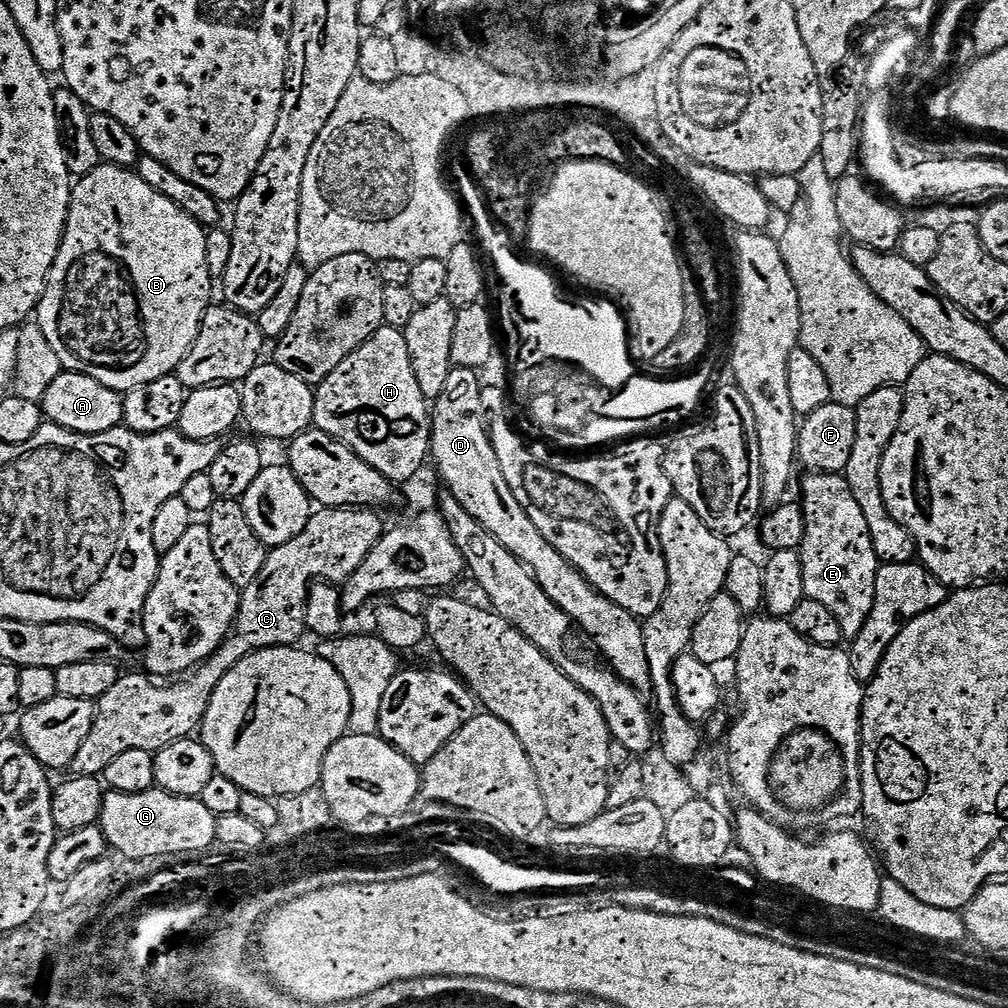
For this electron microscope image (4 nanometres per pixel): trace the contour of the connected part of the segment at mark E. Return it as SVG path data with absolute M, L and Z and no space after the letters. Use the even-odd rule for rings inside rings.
M809 471L804 480L804 500L802 507L807 515L808 535L798 551L804 570L804 594L807 599L822 602L840 622L845 637L855 638L870 618L876 602L876 583L880 573L881 558L872 541L872 527L868 524L854 490L848 484L847 475L839 472Z

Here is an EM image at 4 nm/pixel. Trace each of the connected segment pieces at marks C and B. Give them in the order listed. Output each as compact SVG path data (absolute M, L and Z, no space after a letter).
M320 508L313 511L308 520L308 525L290 542L279 544L277 548L269 551L266 558L266 566L262 566L262 574L250 582L248 588L243 589L240 598L240 612L236 615L236 623L228 637L209 660L205 660L199 668L195 669L187 677L188 684L184 682L161 682L143 671L121 674L118 682L114 682L111 690L106 690L100 700L95 701L96 718L90 734L86 736L86 742L82 744L78 754L74 756L74 762L70 769L73 776L100 776L118 754L126 754L126 750L146 750L150 753L160 752L166 746L170 746L179 740L187 740L192 732L201 727L204 715L212 701L214 690L218 682L242 658L246 658L251 652L260 652L264 648L282 648L296 646L300 639L306 636L308 623L306 622L306 608L308 606L308 590L314 582L327 582L337 586L343 585L360 566L366 562L366 556L380 537L386 531L386 524L380 521L381 513L371 508Z
M104 162L90 174L79 177L72 186L72 201L68 211L68 221L64 227L64 237L58 250L58 258L54 258L54 266L48 275L40 305L34 313L35 323L39 324L42 333L50 342L51 349L58 354L63 371L81 372L102 382L102 386L113 388L115 392L121 394L129 392L131 388L146 386L146 382L154 382L154 378L173 375L182 358L186 358L186 354L194 346L204 311L209 308L210 301L213 299L211 296L214 281L206 266L207 237L208 232L203 224L196 221L195 216L191 216L186 210L170 202L166 194L158 194L154 186L146 186L139 171Z

